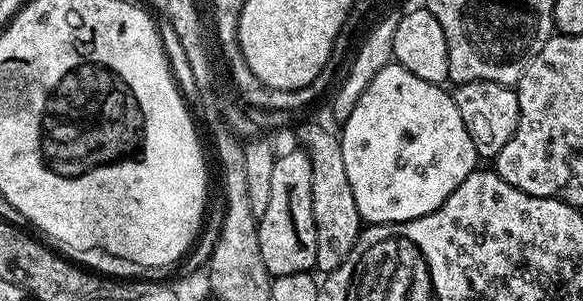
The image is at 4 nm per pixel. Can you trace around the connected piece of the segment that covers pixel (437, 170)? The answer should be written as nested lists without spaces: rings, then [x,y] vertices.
[[[390,64],[387,68],[383,68],[383,72],[379,72],[379,76],[375,76],[375,80],[371,80],[371,84],[367,84],[363,96],[359,96],[359,104],[355,104],[355,108],[351,108],[351,116],[347,116],[347,120],[340,127],[339,137],[343,148],[343,164],[347,168],[347,184],[351,184],[351,192],[355,192],[355,204],[359,204],[362,223],[406,222],[415,220],[419,216],[427,216],[431,212],[435,212],[435,208],[439,208],[443,204],[443,200],[447,200],[447,196],[451,196],[451,192],[455,192],[455,188],[459,188],[459,184],[463,184],[463,180],[467,180],[467,176],[472,170],[478,169],[479,159],[475,152],[475,144],[471,144],[471,136],[467,136],[463,116],[459,116],[459,108],[455,108],[452,93],[445,89],[444,85],[436,82],[419,80],[419,76],[407,72],[407,68]]]

